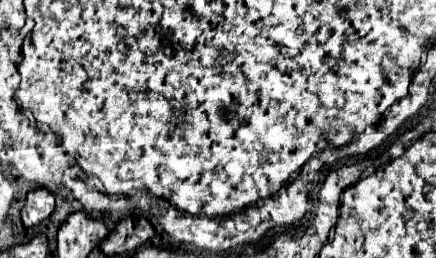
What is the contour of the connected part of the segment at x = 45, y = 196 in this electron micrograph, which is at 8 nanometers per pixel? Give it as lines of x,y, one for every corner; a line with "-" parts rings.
35,189
27,195
27,201
21,209
21,221
27,229
43,223
55,209
55,199
47,189

